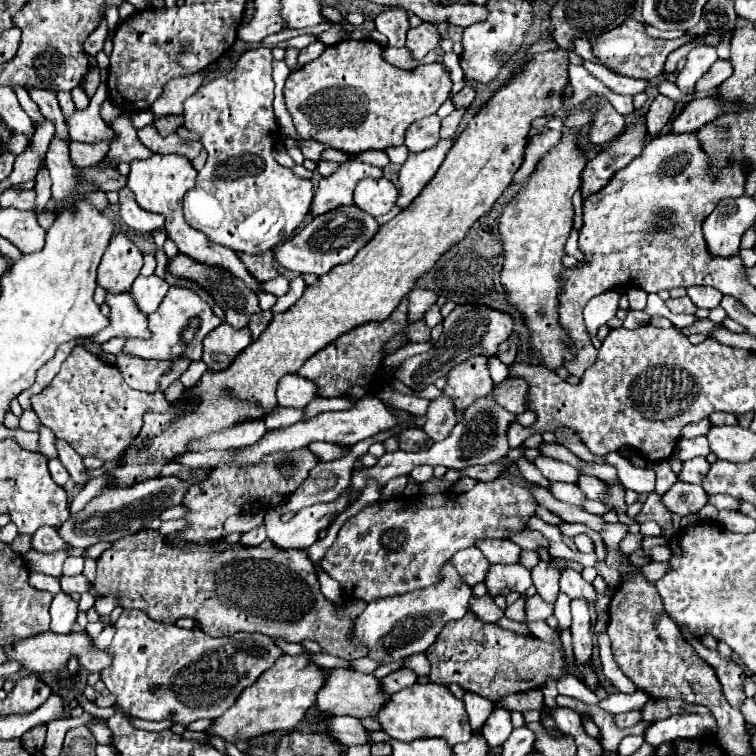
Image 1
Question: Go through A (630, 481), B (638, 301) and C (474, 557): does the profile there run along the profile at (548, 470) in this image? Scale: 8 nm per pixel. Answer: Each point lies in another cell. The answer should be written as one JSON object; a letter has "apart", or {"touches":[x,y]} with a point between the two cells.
{"A":"apart","B":"apart","C":"apart"}

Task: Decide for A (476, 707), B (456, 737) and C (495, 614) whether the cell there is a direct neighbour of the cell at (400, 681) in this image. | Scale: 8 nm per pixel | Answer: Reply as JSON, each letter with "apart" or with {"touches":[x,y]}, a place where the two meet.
{"A":"apart","B":{"touches":[402,689]},"C":"apart"}

